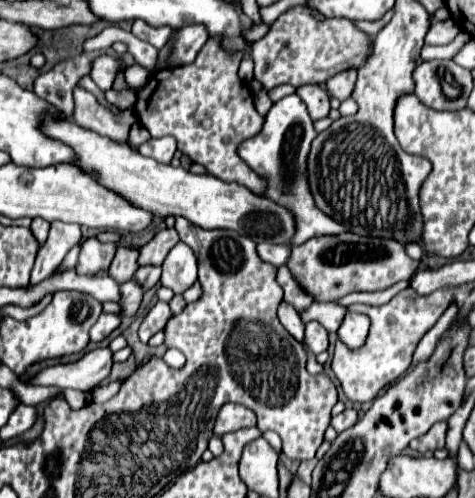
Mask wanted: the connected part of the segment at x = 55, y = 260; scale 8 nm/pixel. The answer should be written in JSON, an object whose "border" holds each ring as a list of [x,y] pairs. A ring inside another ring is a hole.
{"border":[[[52,222],[50,226],[50,238],[40,248],[36,264],[32,268],[32,284],[38,284],[52,276],[56,266],[64,260],[68,250],[82,240],[82,230],[78,224],[66,224],[66,222]]]}

